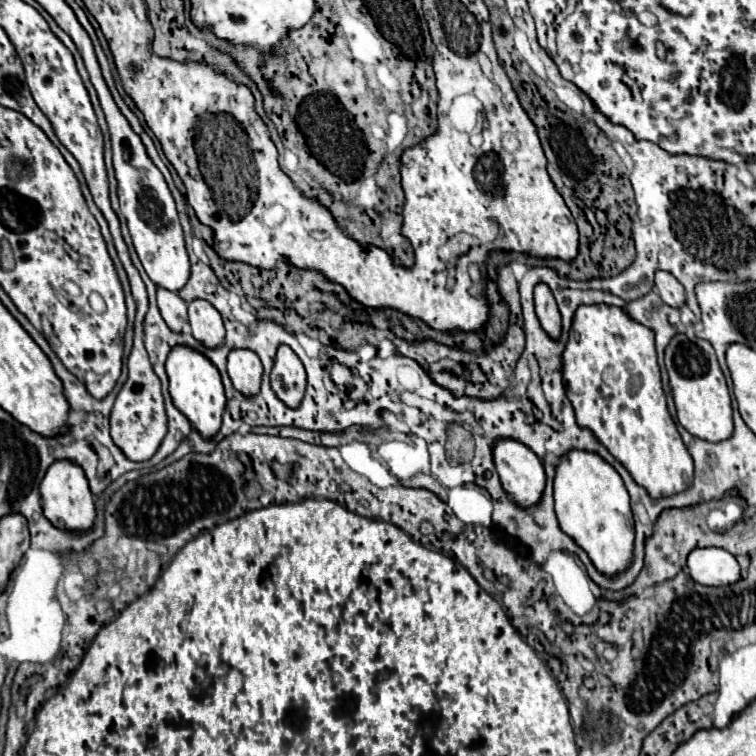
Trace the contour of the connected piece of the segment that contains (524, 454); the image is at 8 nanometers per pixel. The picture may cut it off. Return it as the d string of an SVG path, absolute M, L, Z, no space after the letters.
M498 440L494 444L494 464L502 488L520 508L532 508L542 498L546 474L540 458L516 440Z

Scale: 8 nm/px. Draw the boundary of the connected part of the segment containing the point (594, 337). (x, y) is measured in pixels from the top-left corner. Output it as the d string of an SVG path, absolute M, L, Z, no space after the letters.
M604 304L580 306L576 310L570 338L562 354L562 376L568 400L576 412L578 426L594 432L598 442L604 444L606 450L630 472L638 486L646 488L654 500L658 500L658 496L674 496L674 492L684 492L690 488L690 480L694 480L694 464L666 408L660 368L656 364L654 332L650 328L630 320L620 308Z

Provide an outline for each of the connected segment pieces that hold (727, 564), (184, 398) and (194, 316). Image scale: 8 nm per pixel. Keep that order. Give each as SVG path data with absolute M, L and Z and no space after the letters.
M698 548L688 556L690 576L704 586L730 586L736 584L742 574L738 560L722 548Z
M176 346L168 354L166 374L170 380L170 396L172 396L174 406L188 418L192 428L204 440L212 440L222 426L222 414L224 414L224 406L226 406L224 386L222 386L218 368L206 356L194 352L192 348Z
M194 300L188 304L188 316L192 336L206 348L220 348L226 340L224 324L218 310L206 300Z

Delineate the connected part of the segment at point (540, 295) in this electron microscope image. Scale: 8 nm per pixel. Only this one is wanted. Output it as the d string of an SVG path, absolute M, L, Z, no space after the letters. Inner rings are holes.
M538 284L536 286L536 290L534 290L534 302L536 302L536 316L538 316L544 332L552 340L558 340L560 338L560 332L562 332L560 312L558 312L556 300L554 300L554 296L548 290L546 284Z

